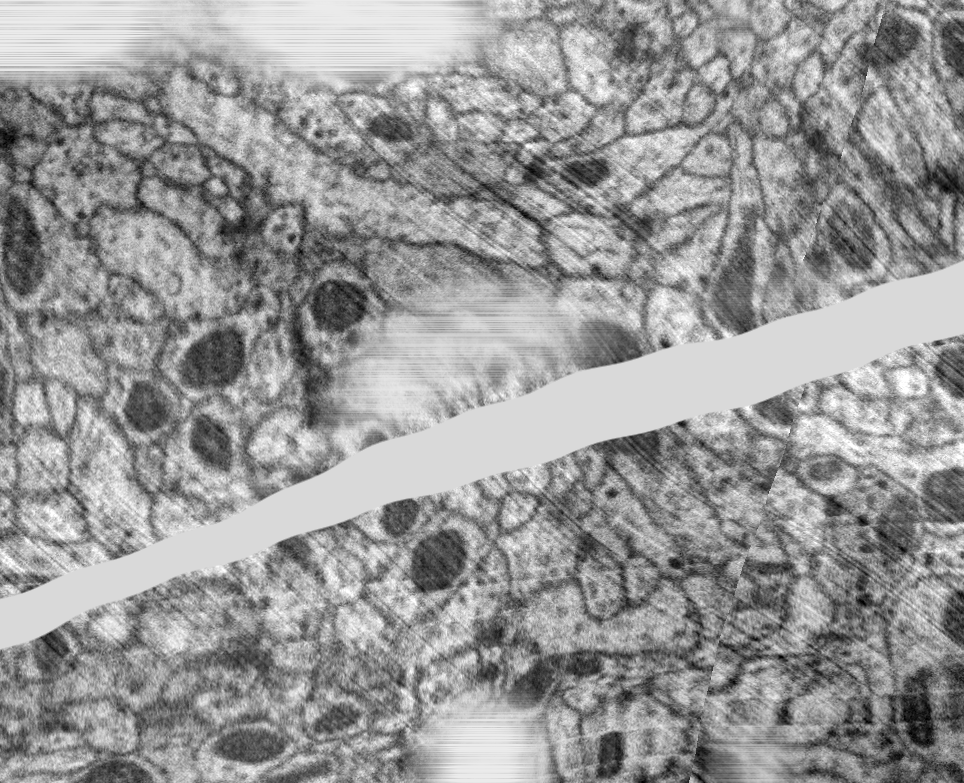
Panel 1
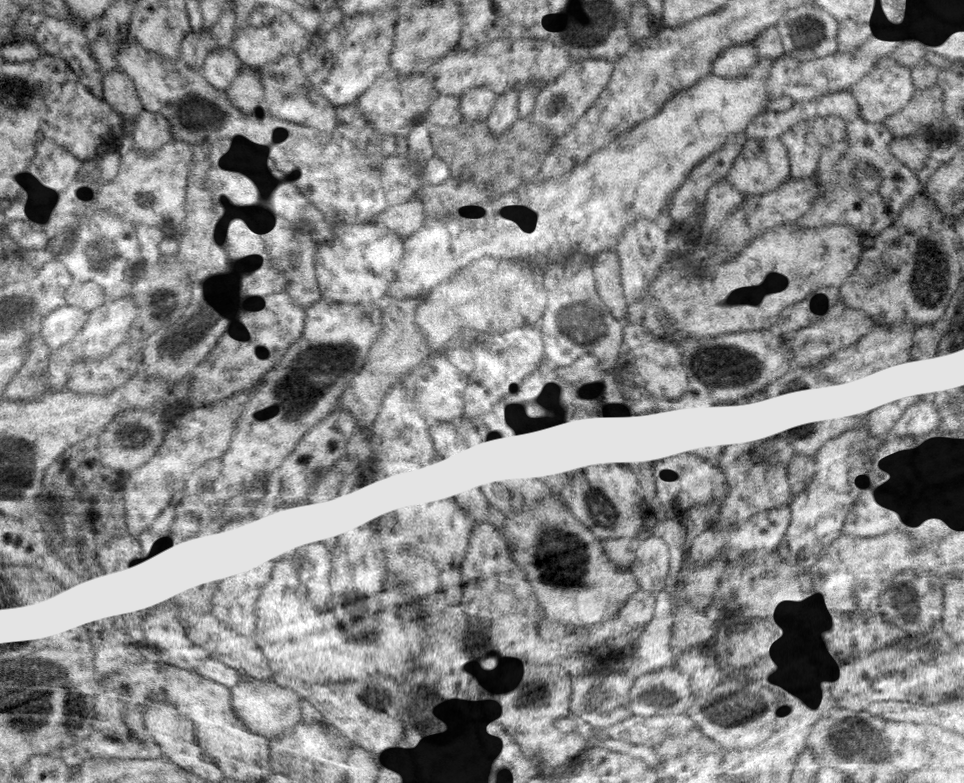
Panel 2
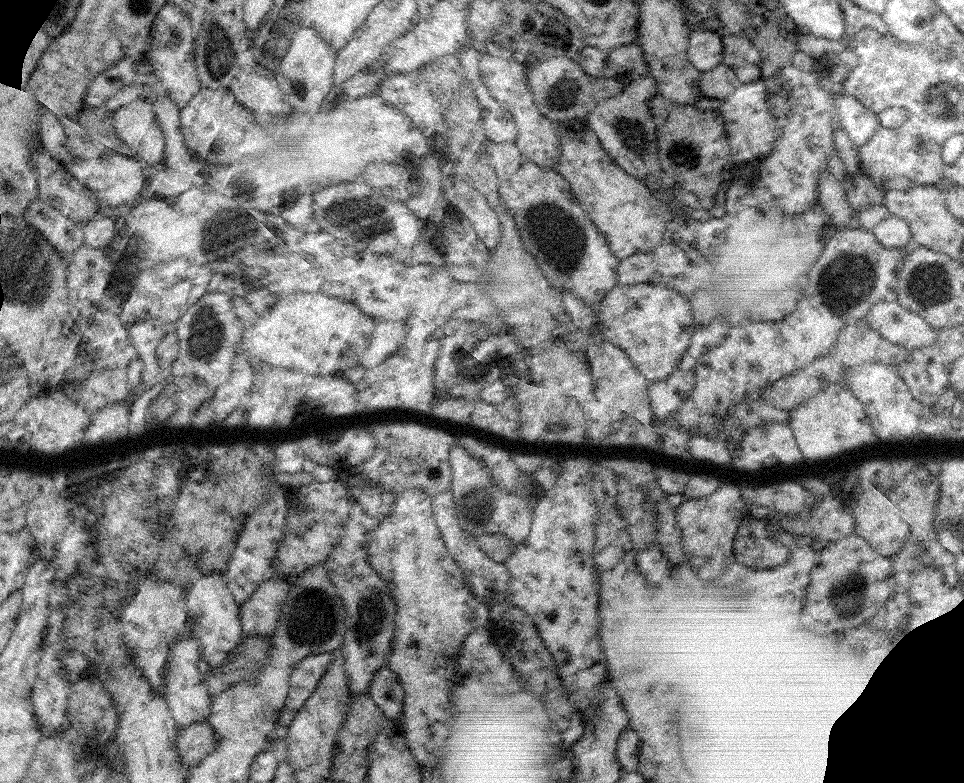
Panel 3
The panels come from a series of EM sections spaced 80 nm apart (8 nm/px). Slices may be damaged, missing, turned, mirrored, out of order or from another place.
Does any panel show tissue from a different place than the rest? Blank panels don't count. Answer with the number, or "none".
none

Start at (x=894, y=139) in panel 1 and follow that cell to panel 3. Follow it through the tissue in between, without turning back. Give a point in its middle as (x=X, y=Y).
(x=860, y=122)

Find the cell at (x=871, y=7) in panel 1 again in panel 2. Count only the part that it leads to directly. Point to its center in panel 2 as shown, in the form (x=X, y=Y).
(x=59, y=38)

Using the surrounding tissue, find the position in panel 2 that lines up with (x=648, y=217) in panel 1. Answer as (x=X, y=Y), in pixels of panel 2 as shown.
(x=308, y=221)

